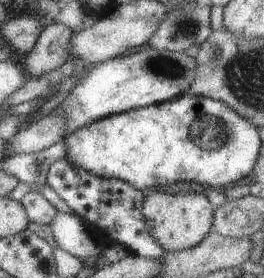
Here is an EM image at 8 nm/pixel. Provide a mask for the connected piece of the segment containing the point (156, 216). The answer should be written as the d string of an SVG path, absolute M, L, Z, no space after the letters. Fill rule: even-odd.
M181 191L177 194L147 192L141 204L141 216L147 232L164 252L175 252L195 246L203 237L211 232L214 208L205 194Z

